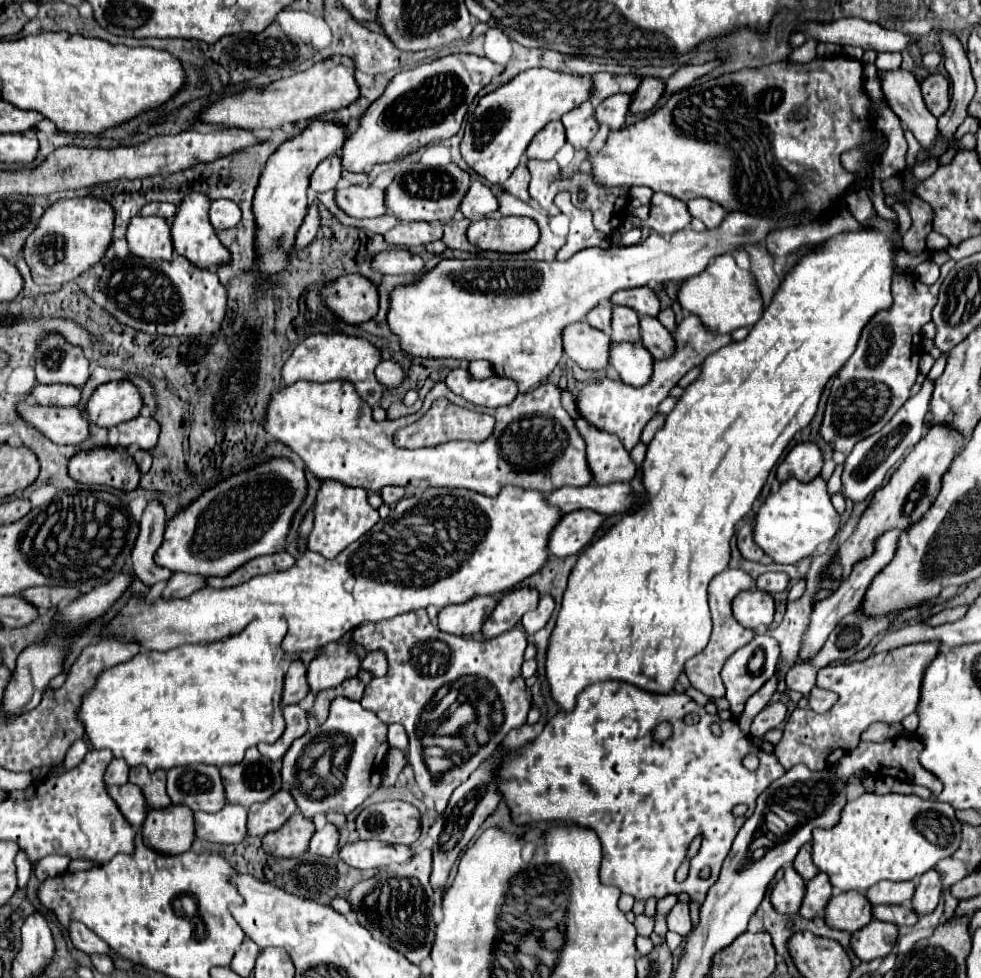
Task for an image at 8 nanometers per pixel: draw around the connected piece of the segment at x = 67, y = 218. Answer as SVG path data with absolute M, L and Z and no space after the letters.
M70 198L52 204L24 246L26 264L36 284L64 284L98 264L112 240L114 210L96 198Z

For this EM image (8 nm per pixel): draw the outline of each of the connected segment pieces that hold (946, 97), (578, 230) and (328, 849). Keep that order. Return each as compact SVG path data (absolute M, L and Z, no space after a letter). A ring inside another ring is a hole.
M934 72L922 80L920 90L922 90L922 96L924 96L928 110L936 118L948 110L948 106L950 106L950 82L948 82L948 78Z
M560 192L556 196L554 204L560 208L560 212L570 216L570 234L568 234L566 244L558 250L556 260L568 260L570 256L574 256L576 252L580 252L584 248L604 244L604 236L596 234L596 230L592 226L592 210L576 206L572 202L570 192Z
M326 824L322 830L318 830L310 840L310 854L318 856L332 856L338 848L338 830L332 824Z

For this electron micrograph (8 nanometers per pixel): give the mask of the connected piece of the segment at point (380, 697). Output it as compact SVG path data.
M416 610L408 614L400 614L396 618L384 620L384 622L362 622L352 630L352 644L362 646L366 652L382 650L388 660L388 672L382 678L372 678L372 682L366 686L366 692L362 696L362 706L366 710L372 710L384 724L398 722L408 732L408 760L412 764L416 784L422 790L426 798L434 800L436 812L444 812L446 804L450 800L450 794L464 782L472 770L484 760L492 750L480 750L470 758L472 764L468 766L454 766L440 776L432 776L430 770L424 764L422 758L422 744L416 734L418 720L424 712L424 706L430 702L430 698L444 686L464 676L480 676L488 678L492 684L496 684L496 692L504 706L504 722L500 726L500 736L496 738L496 746L504 734L508 734L512 728L520 728L526 722L526 714L530 710L530 690L526 688L524 680L520 678L520 666L524 662L524 650L526 650L526 634L520 628L512 628L496 638L490 640L472 640L472 638L456 638L448 634L438 634L436 626L428 620L426 610Z

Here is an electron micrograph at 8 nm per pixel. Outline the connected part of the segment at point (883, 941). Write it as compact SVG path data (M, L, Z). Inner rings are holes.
M872 920L868 926L852 934L850 948L862 962L870 962L874 958L884 958L886 954L890 954L896 944L896 936L898 926Z

